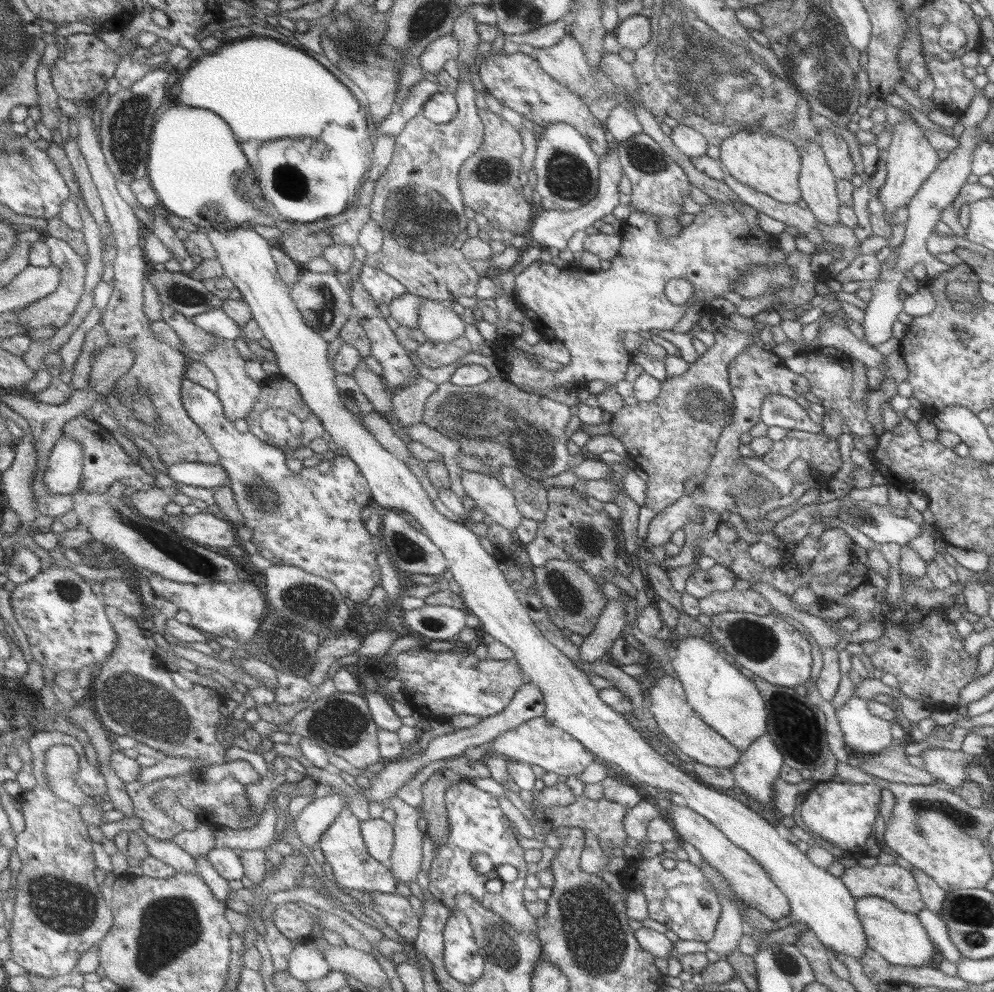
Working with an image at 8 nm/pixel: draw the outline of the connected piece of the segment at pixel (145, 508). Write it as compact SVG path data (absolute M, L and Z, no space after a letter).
M166 472L156 476L159 485L152 490L137 491L129 498L130 504L142 515L152 520L163 521L166 517L164 508L172 502L171 497L179 492L179 488Z

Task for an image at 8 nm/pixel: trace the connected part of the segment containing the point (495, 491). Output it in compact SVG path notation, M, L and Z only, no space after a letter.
M474 471L462 473L462 484L469 496L477 502L477 508L485 512L494 523L514 531L522 520L515 505L514 493L500 479Z

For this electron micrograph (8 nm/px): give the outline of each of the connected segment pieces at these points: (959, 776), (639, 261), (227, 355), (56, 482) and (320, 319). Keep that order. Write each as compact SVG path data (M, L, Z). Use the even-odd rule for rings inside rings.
M928 748L921 757L925 770L943 787L960 788L968 779L964 768L969 765L970 758L961 750Z
M714 201L702 205L701 213L696 214L694 222L684 226L678 236L662 238L654 216L633 210L620 233L622 242L619 253L607 270L580 269L571 272L547 257L532 262L527 268L518 267L512 295L517 308L528 315L546 340L562 342L571 354L571 361L560 371L543 369L530 357L522 355L522 350L514 347L514 338L498 335L493 350L495 359L509 374L506 379L536 394L547 388L564 387L568 382L583 386L585 382L601 380L607 384L607 389L601 392L602 396L612 396L612 392L617 391L616 384L625 379L629 364L614 358L610 340L620 342L627 331L643 335L646 332L672 331L684 316L686 308L698 302L704 303L707 311L713 311L711 302L734 292L732 284L738 276L746 274L750 267L756 265L786 263L793 270L794 285L790 289L766 293L754 299L742 297L740 304L735 305L738 314L750 318L778 303L794 304L795 307L808 305L817 296L815 286L818 281L810 267L812 255L798 250L789 255L784 253L776 236L767 234L758 225L758 213L743 203L740 203L740 210L736 210L732 204ZM674 278L688 280L694 287L692 299L687 304L678 306L666 299L665 285Z
M213 334L217 338L217 347L213 351L207 353L196 354L192 356L196 362L203 362L214 371L217 376L220 390L218 394L223 400L224 408L227 415L233 420L246 419L247 416L254 410L254 407L259 403L260 395L263 391L263 382L253 380L250 374L246 372L246 360L242 358L238 346L234 341L221 337L220 335Z
M63 437L52 451L45 483L52 494L74 496L83 486L84 447Z
M304 271L299 282L292 288L292 299L296 301L304 318L316 329L326 340L334 342L340 338L340 332L348 324L350 317L355 314L356 308L353 304L352 294L347 289L335 272L328 274L312 271Z

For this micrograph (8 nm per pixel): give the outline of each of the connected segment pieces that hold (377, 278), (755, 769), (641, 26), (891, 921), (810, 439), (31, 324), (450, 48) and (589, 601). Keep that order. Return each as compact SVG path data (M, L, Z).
M364 264L360 276L366 290L380 306L385 304L390 307L394 300L402 299L402 296L409 294L407 286L382 269Z
M766 732L755 740L733 767L736 787L760 804L773 802L774 781L779 778L784 760L772 737Z
M642 14L631 16L619 22L613 33L621 48L637 51L651 39L651 22Z
M877 896L856 898L856 914L865 930L869 948L883 956L890 964L904 968L936 966L938 954L926 929L916 915L899 910L893 903Z
M790 430L785 438L774 441L772 448L764 454L761 459L774 470L786 470L796 458L806 460L807 464L812 467L812 474L819 483L819 488L828 486L829 481L838 472L838 468L842 466L842 457L839 451L838 441L831 439L825 434L810 434L800 430Z
M46 236L47 243L50 245L53 264L63 272L62 283L60 289L50 294L50 296L36 302L27 308L26 313L21 316L21 323L25 323L29 331L42 328L42 326L56 326L62 328L72 320L74 310L78 308L82 296L84 296L84 288L86 286L86 262L83 256L65 240L60 240L52 236Z
M455 33L435 40L420 58L425 74L438 74L446 68L446 62L456 60L460 54L459 38Z
M562 558L550 559L546 564L534 567L534 576L536 592L540 595L544 608L549 612L550 622L567 634L588 637L608 602L606 595L602 593L602 586L578 564Z

